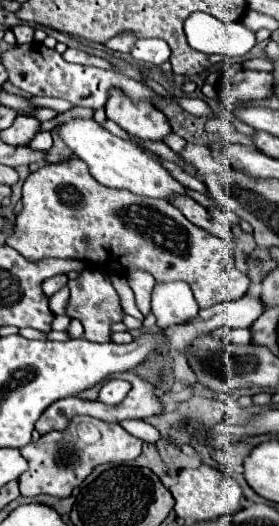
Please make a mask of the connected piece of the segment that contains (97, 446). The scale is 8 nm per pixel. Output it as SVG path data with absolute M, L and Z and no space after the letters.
M74 416L66 432L48 432L40 436L38 442L30 442L20 448L22 456L28 462L28 470L18 478L22 496L48 494L56 498L68 498L72 490L82 484L82 480L100 464L106 462L130 462L140 456L142 440L128 434L116 422L104 422L92 416Z

